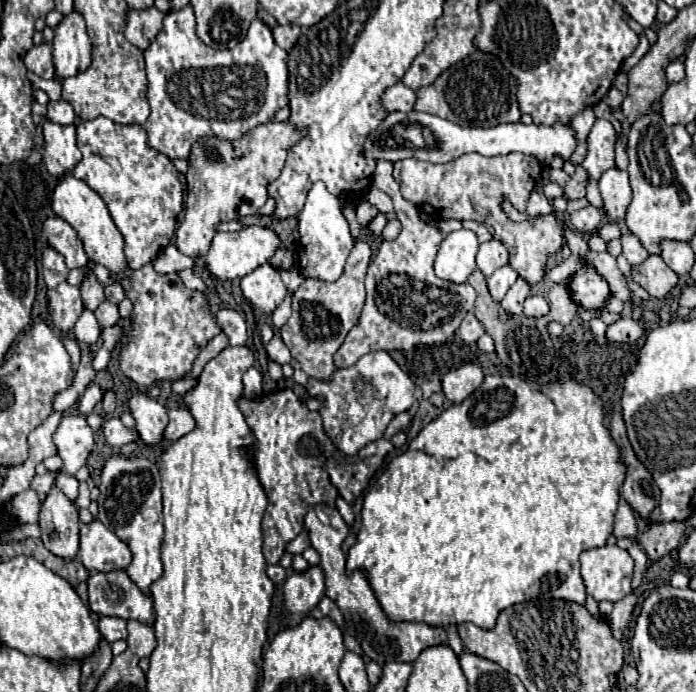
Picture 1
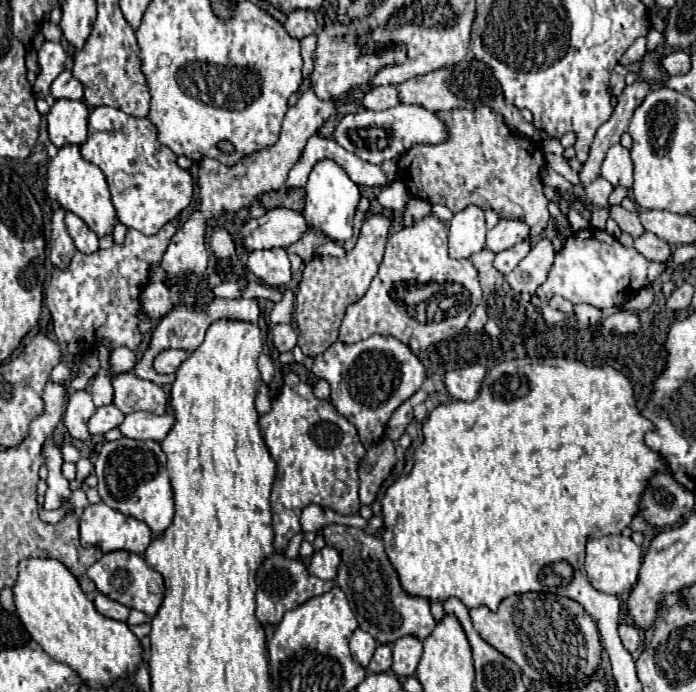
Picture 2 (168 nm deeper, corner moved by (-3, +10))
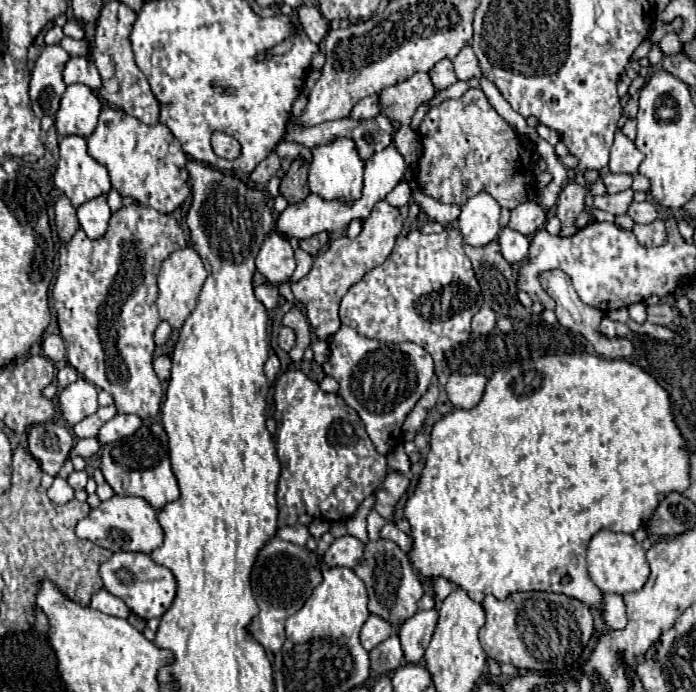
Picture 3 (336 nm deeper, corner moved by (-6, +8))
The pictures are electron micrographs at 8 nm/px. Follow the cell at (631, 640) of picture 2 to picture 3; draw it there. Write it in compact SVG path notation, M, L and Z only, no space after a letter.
M618 594L604 596L604 620L614 630L626 628L626 606L622 602L622 596Z

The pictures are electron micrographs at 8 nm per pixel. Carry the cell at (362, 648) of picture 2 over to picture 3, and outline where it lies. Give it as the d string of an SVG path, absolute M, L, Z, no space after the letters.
M374 614L364 622L362 630L360 630L360 642L364 646L364 650L372 650L374 646L378 646L382 640L386 640L392 634L392 626L388 626L388 622L384 622L382 618L376 618Z

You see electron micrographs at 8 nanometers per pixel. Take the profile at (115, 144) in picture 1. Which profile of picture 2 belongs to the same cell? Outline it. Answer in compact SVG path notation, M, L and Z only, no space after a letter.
M97 106L89 116L89 138L81 146L81 154L107 176L113 206L127 228L157 234L191 204L193 178L177 166L177 156L159 142L157 128L149 118L135 118L111 106Z

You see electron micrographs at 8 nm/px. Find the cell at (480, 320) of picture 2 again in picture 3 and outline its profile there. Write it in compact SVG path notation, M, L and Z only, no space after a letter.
M484 306L484 308L472 318L472 330L478 332L478 334L488 334L488 332L494 330L494 326L496 326L496 314L494 314L488 306Z

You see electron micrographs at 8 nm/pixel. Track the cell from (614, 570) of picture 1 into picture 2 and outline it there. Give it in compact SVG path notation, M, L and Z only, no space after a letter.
M601 536L587 542L585 572L591 586L605 594L623 596L637 584L637 574L641 568L641 546L637 546L627 536Z

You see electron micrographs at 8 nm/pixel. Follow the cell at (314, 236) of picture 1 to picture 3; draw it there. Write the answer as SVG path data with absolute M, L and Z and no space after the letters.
M340 138L336 142L314 148L314 156L308 168L308 186L310 186L310 192L320 196L322 200L342 200L350 204L360 198L362 172L364 172L364 162L356 152L354 142Z

